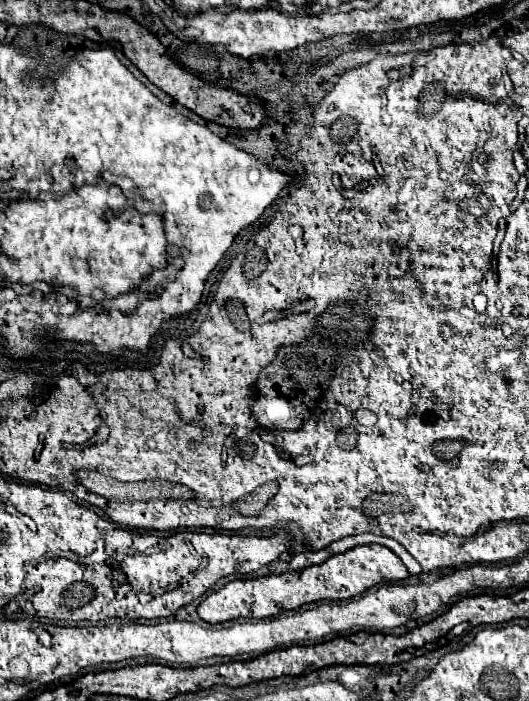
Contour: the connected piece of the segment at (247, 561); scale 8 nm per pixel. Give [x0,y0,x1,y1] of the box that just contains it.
[119,529,291,620]

